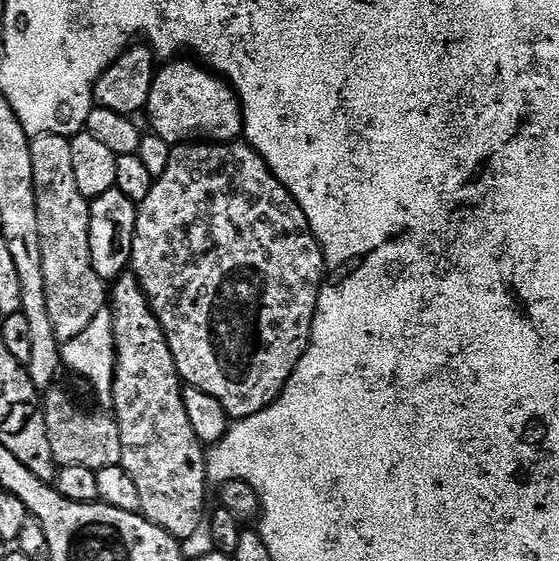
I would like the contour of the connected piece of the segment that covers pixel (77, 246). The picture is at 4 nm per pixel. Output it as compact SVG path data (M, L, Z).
M36 135L30 138L30 150L32 151L32 179L34 180L34 190L36 191L36 207L40 215L40 251L43 255L44 291L48 299L48 315L52 319L52 331L56 333L56 339L60 343L65 343L76 339L76 335L80 335L80 331L84 331L84 327L88 327L88 323L92 323L92 319L96 319L98 312L107 308L108 285L107 282L100 279L100 275L96 275L96 271L92 267L92 251L88 247L90 201L84 195L80 195L80 186L76 184L76 174L72 172L72 147L70 146L70 138L61 137L60 135Z

